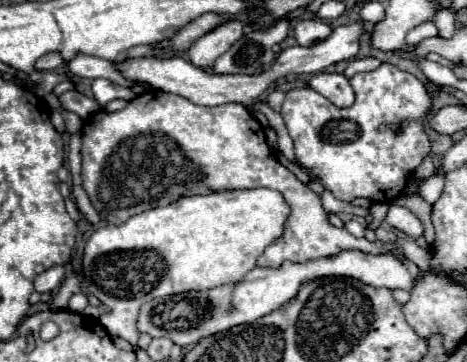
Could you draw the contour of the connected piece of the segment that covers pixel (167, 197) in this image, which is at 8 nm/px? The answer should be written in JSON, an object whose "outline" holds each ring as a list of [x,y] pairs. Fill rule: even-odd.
{"outline":[[[146,90],[144,94],[136,96],[134,100],[128,102],[128,106],[124,110],[118,110],[118,112],[106,112],[106,110],[100,110],[96,112],[94,116],[90,116],[88,120],[84,120],[84,126],[82,126],[82,186],[90,198],[90,202],[96,206],[98,214],[102,220],[106,220],[108,224],[124,224],[130,216],[136,216],[140,212],[146,212],[150,208],[158,208],[158,206],[168,206],[176,200],[180,200],[182,196],[194,196],[194,194],[208,194],[208,192],[216,192],[216,190],[238,190],[238,188],[258,188],[258,186],[264,186],[264,188],[272,188],[272,190],[278,190],[282,192],[282,196],[286,198],[286,202],[290,204],[290,218],[286,222],[286,232],[282,234],[282,238],[278,238],[274,244],[270,244],[266,248],[266,252],[260,256],[258,260],[258,266],[280,266],[284,260],[292,260],[292,262],[308,262],[308,260],[314,260],[314,258],[322,258],[322,256],[334,256],[338,254],[340,250],[362,250],[362,252],[370,252],[370,254],[388,254],[392,252],[396,258],[402,258],[402,250],[394,244],[394,242],[368,242],[366,238],[354,238],[352,234],[348,234],[346,228],[334,228],[332,224],[328,224],[328,214],[326,210],[322,208],[322,202],[320,202],[320,196],[316,192],[312,192],[306,184],[302,184],[290,170],[286,170],[274,156],[272,148],[268,146],[266,142],[266,136],[262,132],[264,128],[260,126],[260,122],[242,106],[242,104],[220,104],[220,106],[198,106],[198,104],[192,104],[190,100],[178,96],[178,94],[168,94],[168,92],[162,92],[162,90]]]}

